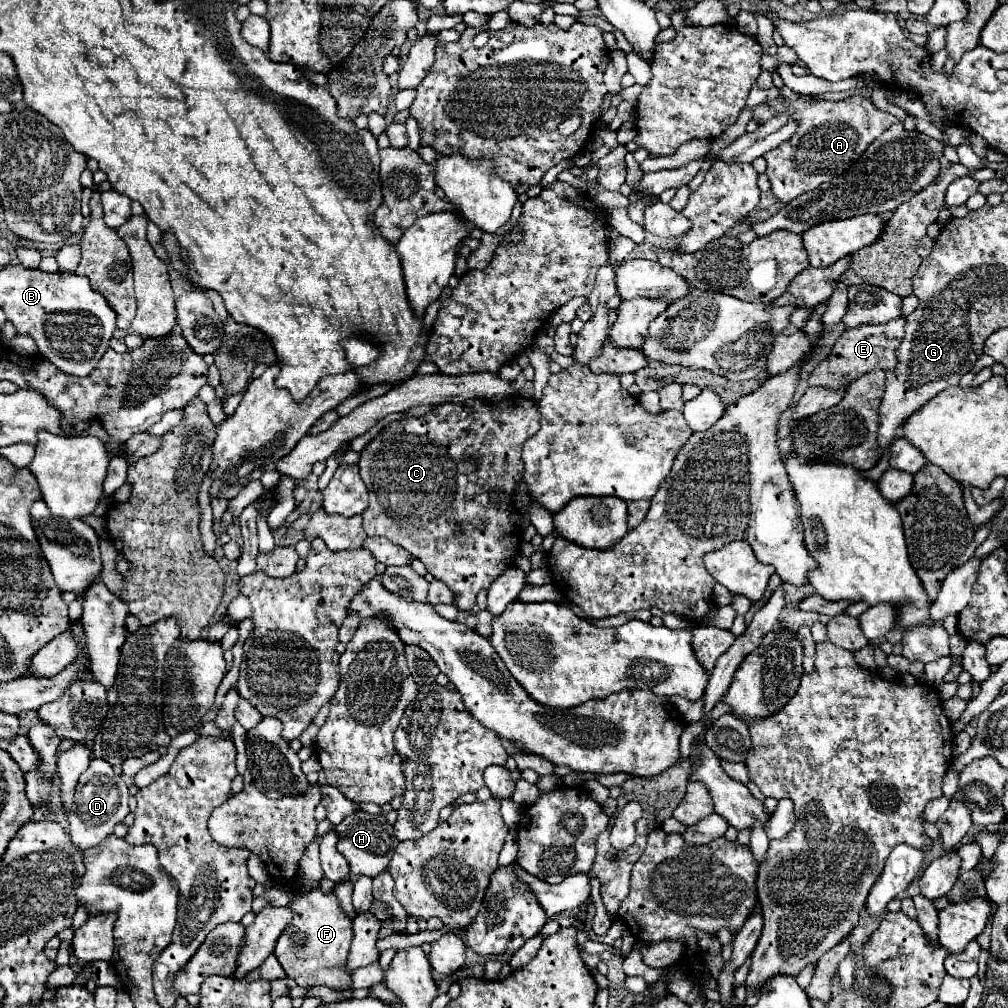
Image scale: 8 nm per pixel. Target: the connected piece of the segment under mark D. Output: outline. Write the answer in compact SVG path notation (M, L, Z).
M92 759L90 767L80 775L80 781L76 785L76 795L74 795L74 805L68 813L70 821L70 837L74 845L80 849L90 849L96 847L100 841L104 841L116 823L122 823L124 817L130 813L128 809L128 787L122 781L120 775L114 773L112 765L108 765L102 759Z

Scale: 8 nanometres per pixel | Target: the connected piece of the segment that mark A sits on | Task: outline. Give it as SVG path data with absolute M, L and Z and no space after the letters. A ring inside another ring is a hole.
M860 95L848 97L844 101L804 101L798 99L796 103L786 105L780 97L774 99L774 107L760 105L754 109L754 117L768 119L778 111L788 111L798 119L798 133L780 145L778 149L764 155L768 161L766 175L772 183L772 193L782 201L790 203L802 193L808 193L822 183L834 179L836 175L844 173L864 151L866 147L876 141L890 125L898 123L898 119L886 111L880 111L872 105L870 99Z

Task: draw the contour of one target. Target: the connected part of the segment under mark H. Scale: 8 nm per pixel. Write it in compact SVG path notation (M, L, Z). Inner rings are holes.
M366 811L354 813L348 819L344 819L340 825L334 827L340 841L338 841L338 851L346 857L350 865L350 877L356 875L366 875L366 877L378 877L382 871L388 871L388 863L392 859L392 853L398 845L398 839L394 835L392 825L388 825L384 815L370 815Z

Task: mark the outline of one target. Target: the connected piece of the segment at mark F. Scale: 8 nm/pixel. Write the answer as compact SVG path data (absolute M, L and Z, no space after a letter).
M314 885L302 897L292 899L292 923L278 937L274 955L280 961L288 977L300 987L326 985L332 989L350 989L350 975L346 973L346 957L352 943L352 919L340 911L334 893L322 893L320 885Z

